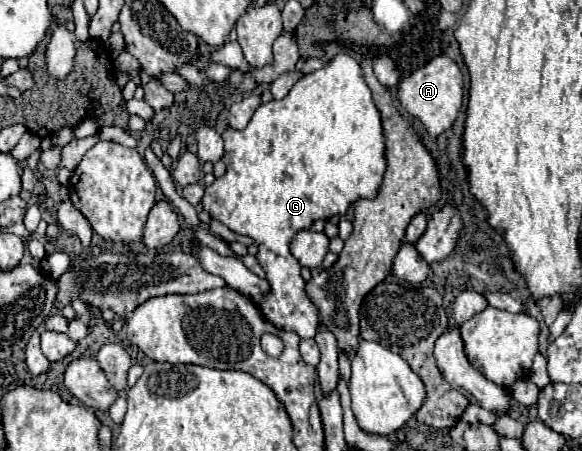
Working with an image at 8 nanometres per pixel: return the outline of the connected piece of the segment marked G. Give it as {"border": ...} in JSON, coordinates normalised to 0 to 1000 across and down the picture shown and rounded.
{"border":[[[579,118],[552,153],[521,166],[486,220],[445,233],[418,290],[387,286],[383,313],[390,384],[369,397],[366,410],[352,415],[349,455],[397,512],[438,530],[438,543],[445,548],[442,574],[466,632],[466,650],[459,650],[448,672],[455,703],[473,725],[503,734],[517,752],[541,747],[548,725],[548,685],[524,650],[517,588],[500,565],[497,543],[514,512],[534,508],[538,490],[593,477],[600,455],[613,441],[644,441],[665,375],[655,251],[641,228],[620,144],[603,122]]]}

